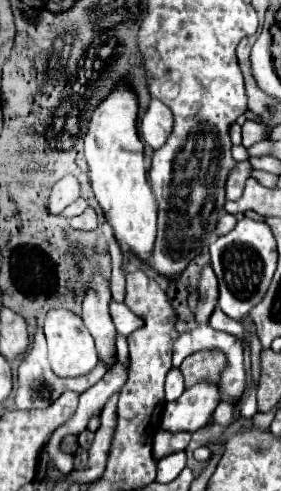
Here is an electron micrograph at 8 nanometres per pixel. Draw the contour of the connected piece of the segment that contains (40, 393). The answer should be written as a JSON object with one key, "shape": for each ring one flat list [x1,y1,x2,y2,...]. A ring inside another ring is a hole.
{"shape":[[38,329,36,335,34,335,34,343,32,343,30,351,26,353,26,357,22,359,20,369,18,369,16,407,18,407,18,409,44,409,44,407,48,407,50,403,54,403,64,391,84,393,88,387,92,387,94,383,98,383,98,381,104,377,104,373,106,373,104,363,98,363,98,367,96,367,94,371,90,371,88,375,84,375,84,377,76,377,76,379,56,377,56,375,50,371,50,363,48,363,48,359,46,359,46,339,44,339,42,331]]}

